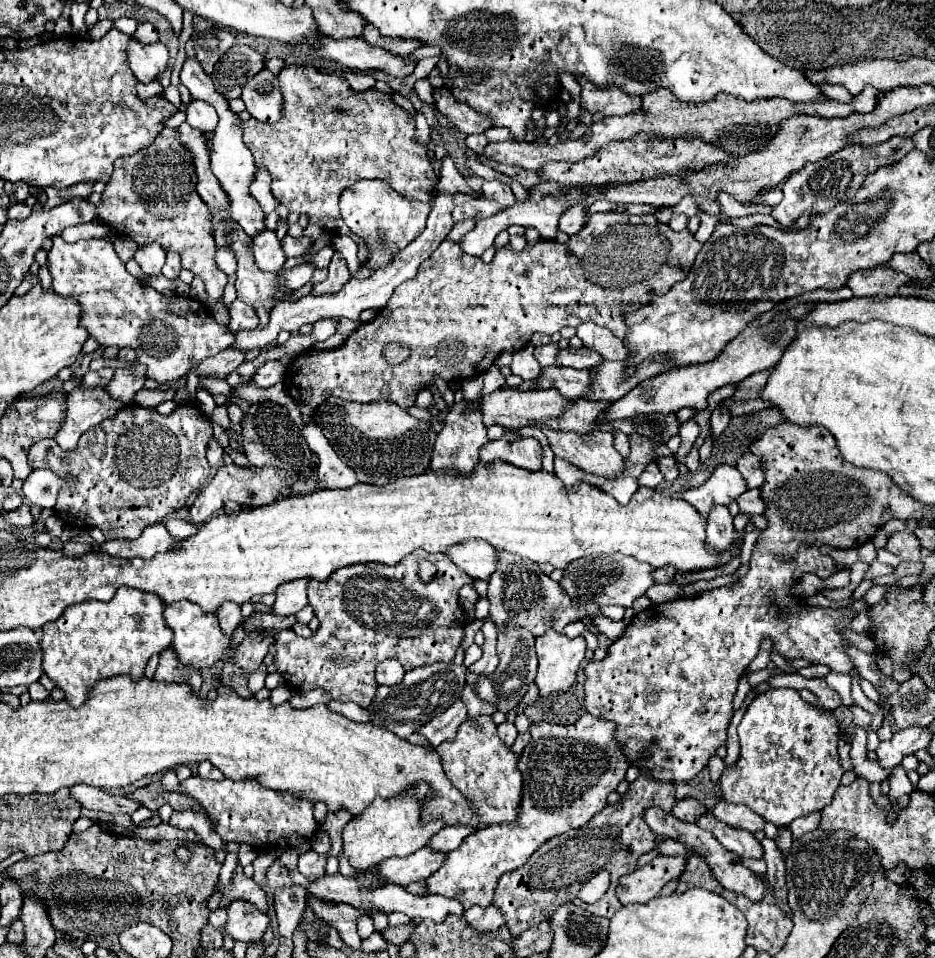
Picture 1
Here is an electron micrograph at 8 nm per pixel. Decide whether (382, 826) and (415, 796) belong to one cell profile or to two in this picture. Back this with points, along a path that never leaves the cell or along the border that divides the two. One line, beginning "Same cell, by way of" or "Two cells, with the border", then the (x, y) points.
Same cell, by way of (397, 810)

